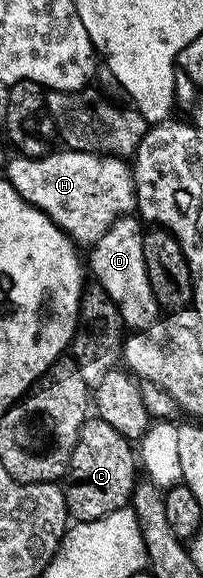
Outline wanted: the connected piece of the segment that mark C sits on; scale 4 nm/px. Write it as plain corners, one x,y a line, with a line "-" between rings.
92,415
84,422
70,455
66,482
63,486
69,518
73,522
93,521
110,515
110,511
125,508
131,502
134,480
132,472
138,469
138,457
133,442
128,441
110,423

